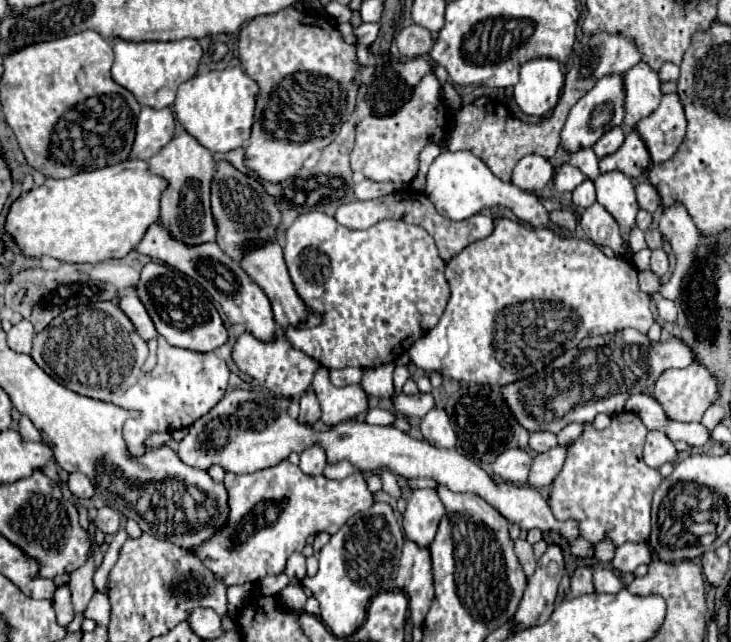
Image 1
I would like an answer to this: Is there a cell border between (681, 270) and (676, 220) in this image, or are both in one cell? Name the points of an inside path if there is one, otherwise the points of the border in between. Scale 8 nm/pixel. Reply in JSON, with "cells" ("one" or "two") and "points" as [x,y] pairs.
{"cells":"one","points":[[686,245]]}

